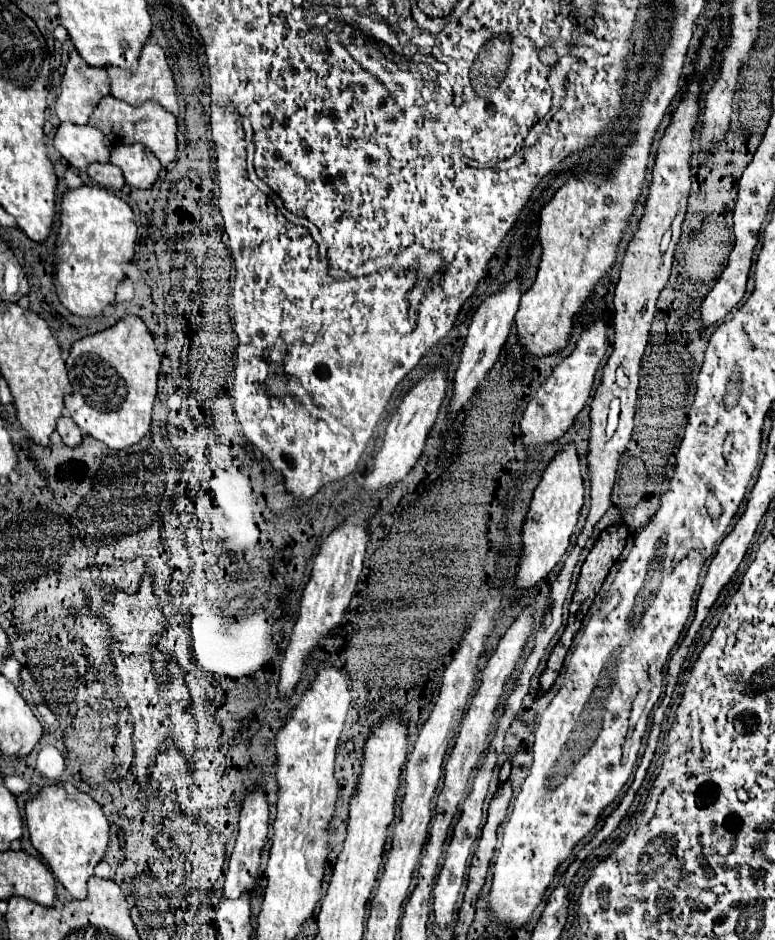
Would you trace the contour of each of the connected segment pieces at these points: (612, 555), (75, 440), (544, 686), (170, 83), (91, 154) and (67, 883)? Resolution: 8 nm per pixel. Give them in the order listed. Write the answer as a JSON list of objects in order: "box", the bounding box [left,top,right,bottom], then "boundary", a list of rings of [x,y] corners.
[{"box":[569,526,629,620],"boundary":[[[611,526],[601,534],[597,544],[589,552],[589,556],[581,568],[581,576],[577,580],[573,600],[569,604],[569,612],[577,620],[583,620],[589,606],[593,604],[611,566],[617,562],[617,558],[623,552],[627,536],[629,536],[629,530],[625,526]]]},{"box":[57,416,83,448],"boundary":[[[61,416],[61,420],[57,420],[57,432],[59,432],[61,440],[71,448],[77,448],[77,446],[83,444],[81,428],[67,416]]]},{"box":[537,672,559,696],"boundary":[[[543,672],[541,678],[539,678],[539,690],[537,690],[537,694],[543,696],[547,690],[551,690],[551,686],[553,686],[553,682],[555,682],[557,676],[559,676],[559,672]]]},{"box":[107,44,179,114],"boundary":[[[145,44],[141,58],[139,58],[139,66],[137,70],[125,70],[125,68],[115,68],[115,66],[107,66],[107,74],[111,78],[111,94],[123,102],[129,102],[131,106],[139,106],[147,100],[155,100],[159,102],[165,110],[169,110],[171,114],[179,114],[179,104],[177,104],[177,94],[175,94],[175,80],[173,80],[173,72],[167,64],[167,56],[163,52],[161,46],[157,44]]]},{"box":[55,122,113,170],"boundary":[[[63,122],[57,128],[55,148],[61,152],[61,156],[75,168],[83,170],[93,162],[109,162],[113,144],[109,144],[107,136],[93,126],[77,126]]]},{"box":[25,784,109,900],"boundary":[[[55,784],[43,788],[37,798],[27,802],[25,822],[31,834],[31,844],[49,864],[55,878],[73,898],[83,900],[87,896],[87,880],[103,860],[109,844],[109,820],[101,806],[83,792],[65,790],[65,786]]]}]

